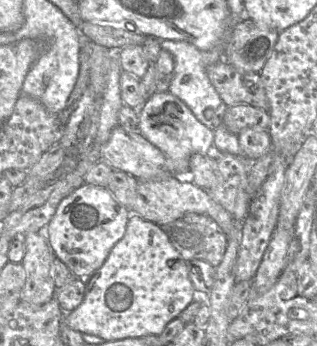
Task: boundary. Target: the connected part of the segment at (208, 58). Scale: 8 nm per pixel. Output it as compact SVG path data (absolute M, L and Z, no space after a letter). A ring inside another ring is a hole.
M159 40L159 42L161 49L168 51L174 59L173 78L168 92L179 98L191 110L198 121L213 130L211 121L204 116L204 110L207 108L217 109L221 105L222 99L207 75L207 68L224 60L223 46L202 51L186 41Z

